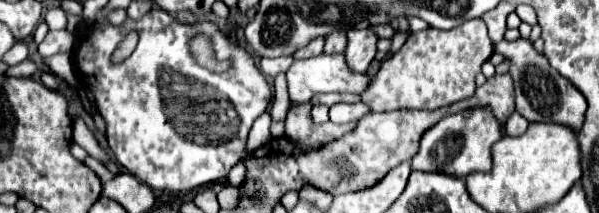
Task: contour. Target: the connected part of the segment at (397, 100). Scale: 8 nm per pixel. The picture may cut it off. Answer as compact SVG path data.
M481 17L451 29L423 29L411 33L405 45L389 59L381 61L379 71L373 75L361 101L369 105L371 113L395 109L439 109L455 101L467 99L475 91L475 75L481 65L493 55L493 41L487 35L487 25Z

